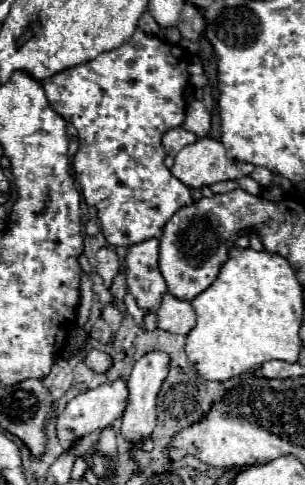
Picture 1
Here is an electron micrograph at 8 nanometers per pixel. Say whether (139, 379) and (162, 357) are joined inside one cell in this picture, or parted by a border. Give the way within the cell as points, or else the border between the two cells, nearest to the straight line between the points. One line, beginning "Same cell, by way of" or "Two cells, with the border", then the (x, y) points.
Same cell, by way of (143, 384)

